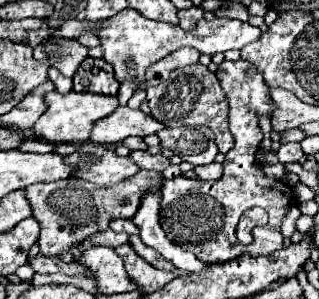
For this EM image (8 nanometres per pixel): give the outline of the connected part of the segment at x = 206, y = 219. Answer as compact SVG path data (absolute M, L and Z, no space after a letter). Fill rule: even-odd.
M239 59L223 61L217 69L217 77L229 99L229 129L235 137L235 147L225 155L223 177L219 181L201 181L189 177L165 179L159 213L159 221L167 239L183 249L189 249L199 261L205 263L225 263L237 259L243 253L269 255L281 249L283 235L279 231L279 225L287 209L295 203L291 187L279 179L267 179L261 171L261 165L255 161L255 153L263 139L259 117L271 117L271 101L261 73L257 73L249 61ZM249 207L263 207L269 213L269 223L261 231L261 241L241 245L235 237L235 229L241 213Z

